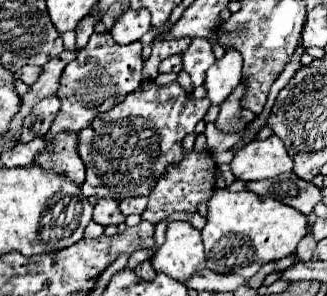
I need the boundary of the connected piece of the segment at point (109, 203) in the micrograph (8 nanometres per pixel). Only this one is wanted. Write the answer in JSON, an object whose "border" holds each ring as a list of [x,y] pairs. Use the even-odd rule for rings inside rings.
{"border":[[[99,200],[93,208],[93,220],[101,226],[109,226],[109,224],[121,224],[125,222],[123,212],[119,210],[119,202],[115,200]]]}

